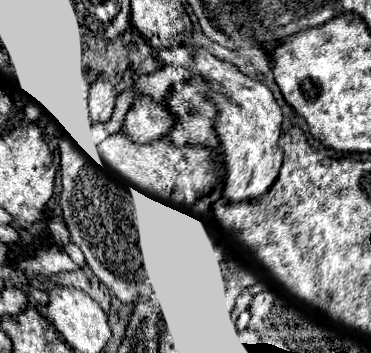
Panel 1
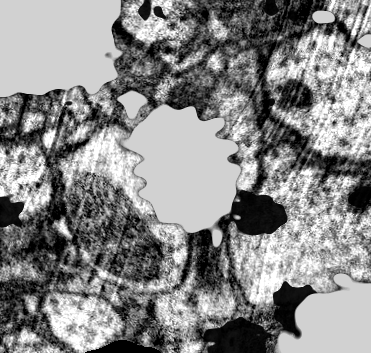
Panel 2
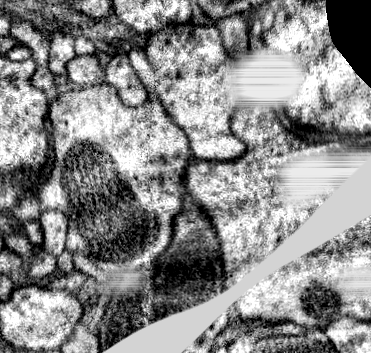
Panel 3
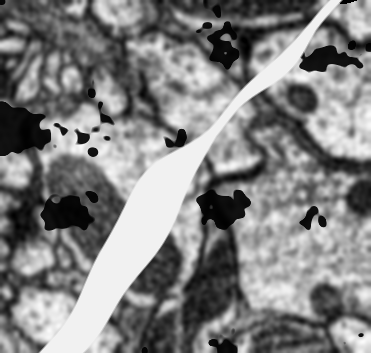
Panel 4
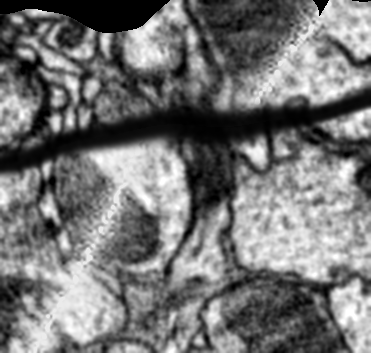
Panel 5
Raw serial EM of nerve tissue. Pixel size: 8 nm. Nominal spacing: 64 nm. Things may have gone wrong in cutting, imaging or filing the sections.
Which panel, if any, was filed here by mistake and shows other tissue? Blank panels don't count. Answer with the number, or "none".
none

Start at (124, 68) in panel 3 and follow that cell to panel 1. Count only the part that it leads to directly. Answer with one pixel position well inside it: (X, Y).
(144, 119)

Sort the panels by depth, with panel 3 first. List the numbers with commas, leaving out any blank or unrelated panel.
3, 4, 1, 2, 5

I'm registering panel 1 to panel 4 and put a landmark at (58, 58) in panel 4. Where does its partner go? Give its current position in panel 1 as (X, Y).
(86, 67)

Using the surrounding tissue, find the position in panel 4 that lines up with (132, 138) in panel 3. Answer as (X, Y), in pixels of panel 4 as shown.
(119, 145)

